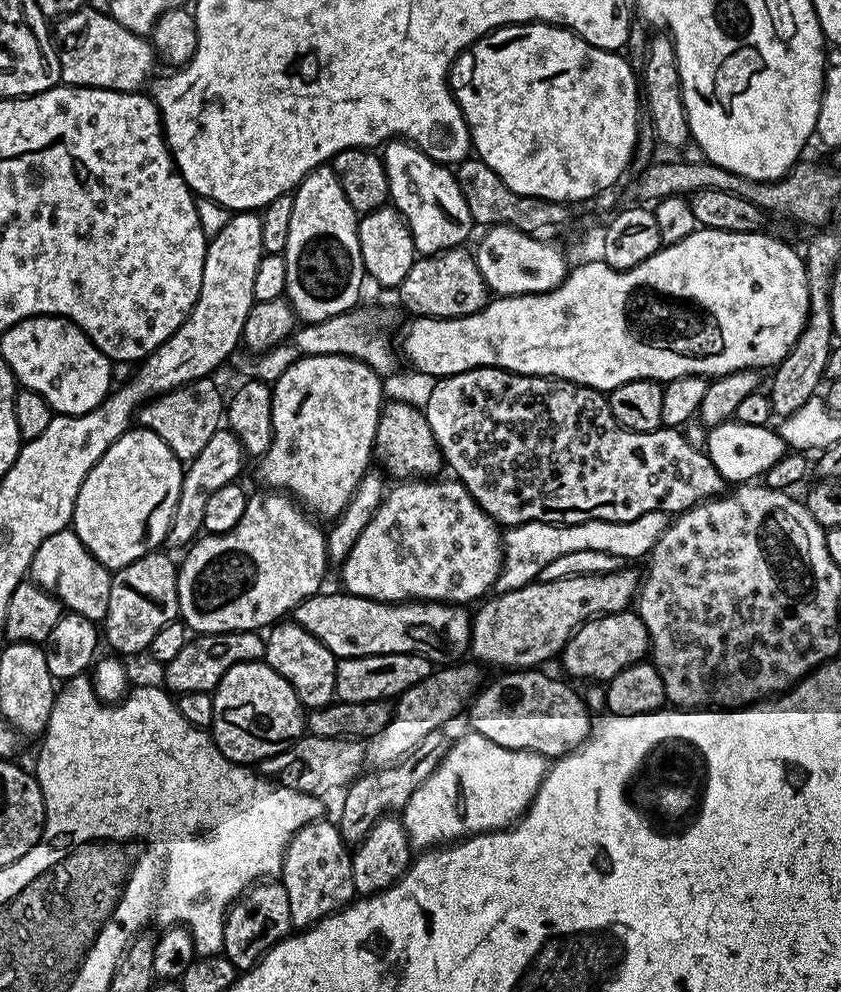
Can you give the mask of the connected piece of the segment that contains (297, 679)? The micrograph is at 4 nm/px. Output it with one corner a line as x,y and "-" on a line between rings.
277,622
267,629
264,642
264,660
296,691
305,709
321,708
336,700
337,657
314,634
310,634
295,622

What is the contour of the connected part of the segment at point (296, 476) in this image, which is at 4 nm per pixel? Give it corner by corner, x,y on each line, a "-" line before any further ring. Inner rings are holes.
301,355
289,368
278,378
276,383
271,385
272,390
272,441
264,455
259,457
260,476
265,480
267,487
272,490
279,490
285,494
291,494
309,513
317,517
329,516
335,518
343,512
350,502
358,482
369,471
374,460
374,449
376,447
376,431
380,421
380,410
386,403
384,388
380,385
381,373
374,371
370,365
362,360
355,360
353,356
305,356

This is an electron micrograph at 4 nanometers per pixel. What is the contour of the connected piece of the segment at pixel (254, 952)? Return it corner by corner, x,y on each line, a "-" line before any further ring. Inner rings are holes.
257,882
228,910
228,916
224,919
222,954
230,958
238,970
253,968
275,944
285,940
293,928
290,898
286,898
283,883

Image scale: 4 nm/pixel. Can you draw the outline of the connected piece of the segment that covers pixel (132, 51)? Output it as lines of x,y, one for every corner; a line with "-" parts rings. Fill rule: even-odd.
91,6
79,8
67,16
61,16
54,24
54,43
56,57
60,63
60,79
65,85
73,88
105,88
115,92
140,92
152,72
152,63
158,57
149,41
138,34
130,34
126,26
118,26
107,11

